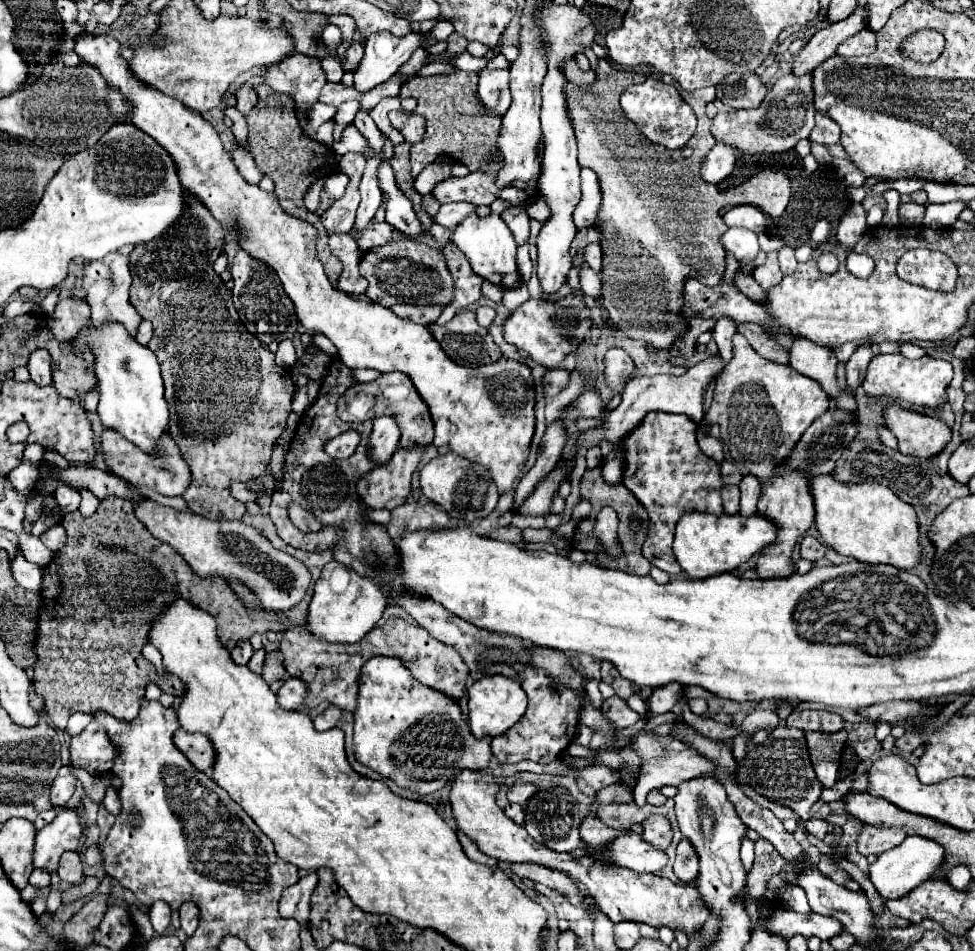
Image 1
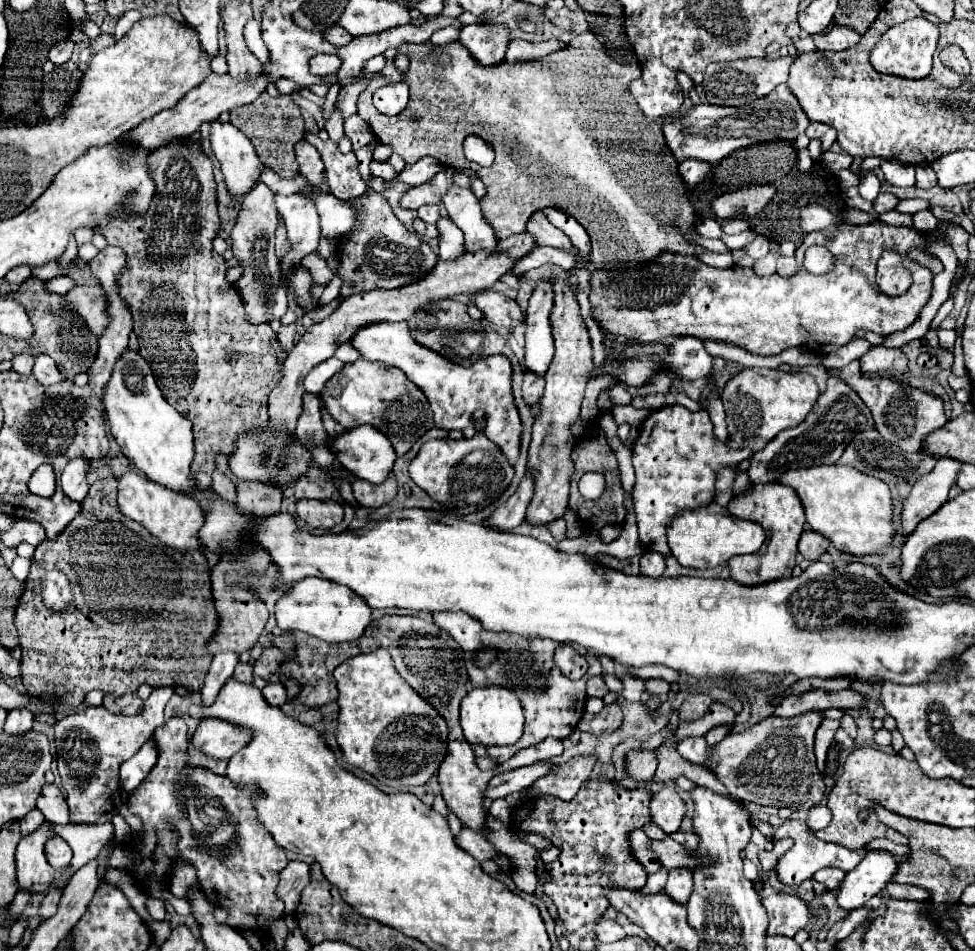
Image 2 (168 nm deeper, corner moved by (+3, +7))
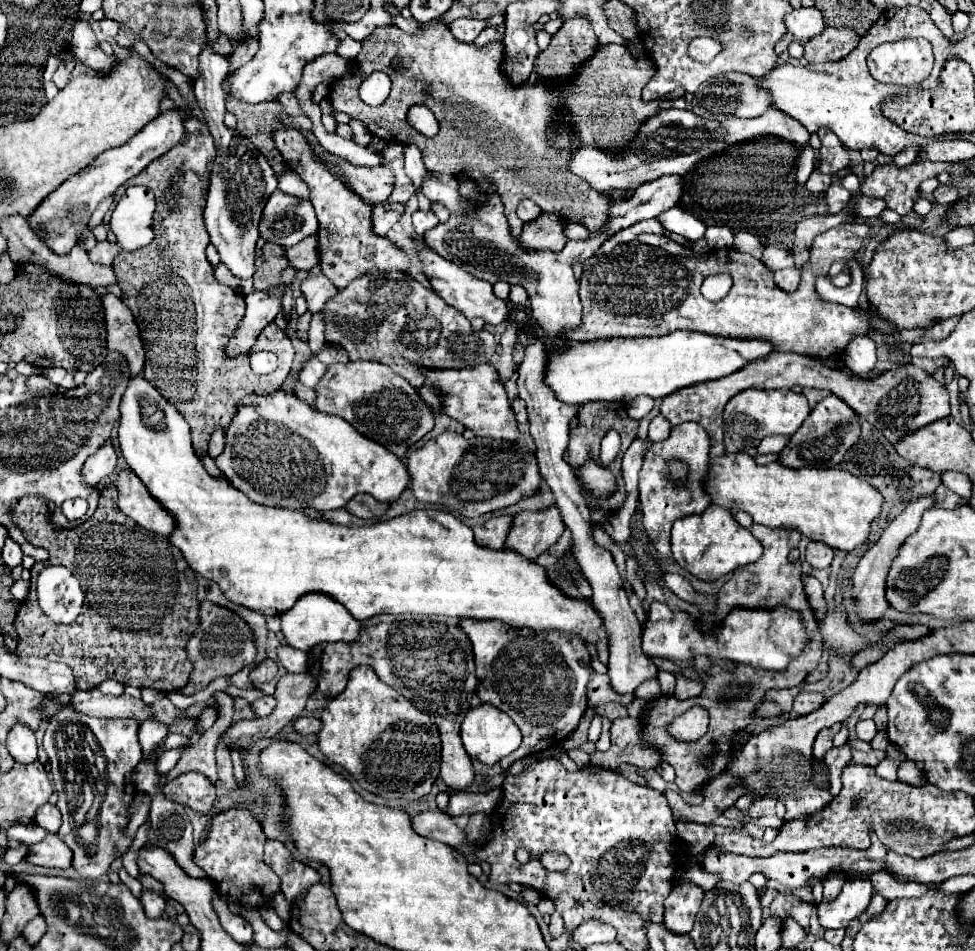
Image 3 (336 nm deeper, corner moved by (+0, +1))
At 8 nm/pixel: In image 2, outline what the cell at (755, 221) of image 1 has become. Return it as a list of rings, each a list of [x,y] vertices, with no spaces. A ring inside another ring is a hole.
[[[733,218],[733,220],[721,220],[721,226],[723,226],[723,232],[725,234],[739,234],[743,230],[747,230],[747,220],[743,218]]]

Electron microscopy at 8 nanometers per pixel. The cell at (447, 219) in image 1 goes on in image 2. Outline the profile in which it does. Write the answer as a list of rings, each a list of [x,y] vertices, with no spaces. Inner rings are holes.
[[[433,204],[433,206],[421,206],[419,210],[417,210],[417,214],[419,214],[419,218],[423,220],[423,222],[427,222],[427,224],[435,224],[437,220],[439,220],[439,208]]]

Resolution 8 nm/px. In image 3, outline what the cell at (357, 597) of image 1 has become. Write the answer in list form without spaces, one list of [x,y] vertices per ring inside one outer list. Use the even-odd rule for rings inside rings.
[[[322,592],[304,594],[302,598],[296,600],[294,608],[280,614],[280,620],[282,620],[282,634],[286,642],[306,652],[320,642],[354,642],[358,640],[358,634],[362,628],[362,622],[350,616],[350,612],[346,612],[346,608],[338,604],[338,600],[332,600]]]

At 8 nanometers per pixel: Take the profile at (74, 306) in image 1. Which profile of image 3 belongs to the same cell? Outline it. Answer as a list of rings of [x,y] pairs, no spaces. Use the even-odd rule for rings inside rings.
[[[114,294],[102,296],[102,308],[106,318],[106,340],[108,350],[118,350],[126,356],[132,376],[140,374],[144,368],[144,346],[140,340],[138,324],[122,300]]]

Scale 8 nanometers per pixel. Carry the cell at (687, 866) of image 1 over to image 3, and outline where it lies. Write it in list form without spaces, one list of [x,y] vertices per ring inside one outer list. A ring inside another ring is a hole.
[[[684,880],[674,882],[674,888],[664,902],[666,928],[670,928],[672,932],[690,932],[702,896],[704,891],[697,885]]]

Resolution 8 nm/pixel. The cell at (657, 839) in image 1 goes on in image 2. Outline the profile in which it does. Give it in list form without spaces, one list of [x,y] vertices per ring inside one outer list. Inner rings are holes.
[[[675,786],[659,788],[651,800],[651,816],[657,826],[661,826],[667,834],[673,834],[679,830],[683,818],[685,818],[687,806],[677,794]]]

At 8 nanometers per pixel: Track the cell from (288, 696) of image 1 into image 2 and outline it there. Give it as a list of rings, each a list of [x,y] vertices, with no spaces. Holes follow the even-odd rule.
[[[269,682],[269,684],[261,690],[261,694],[263,694],[265,702],[271,704],[271,706],[283,706],[283,704],[287,702],[287,690],[285,690],[285,686],[279,684],[279,682],[275,682],[275,684]]]

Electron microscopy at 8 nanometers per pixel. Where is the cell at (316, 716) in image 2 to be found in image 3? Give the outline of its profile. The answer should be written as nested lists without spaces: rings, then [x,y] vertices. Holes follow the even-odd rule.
[[[302,716],[294,722],[294,730],[298,734],[318,734],[320,732],[320,720],[314,716]]]

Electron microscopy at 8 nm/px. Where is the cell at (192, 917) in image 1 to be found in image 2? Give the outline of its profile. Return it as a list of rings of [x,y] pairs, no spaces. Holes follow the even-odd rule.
[[[179,862],[179,866],[175,866],[175,874],[171,876],[171,888],[169,890],[177,898],[185,898],[185,892],[195,882],[195,878],[197,878],[195,868],[189,862]]]

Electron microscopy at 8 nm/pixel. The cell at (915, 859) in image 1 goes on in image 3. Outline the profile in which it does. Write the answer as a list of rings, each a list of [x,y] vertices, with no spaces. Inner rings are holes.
[[[868,876],[846,878],[842,892],[832,902],[818,906],[820,924],[824,928],[846,928],[854,918],[866,912],[874,894],[874,886]]]

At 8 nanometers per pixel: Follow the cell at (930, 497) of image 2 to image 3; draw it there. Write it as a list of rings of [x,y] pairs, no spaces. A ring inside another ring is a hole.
[[[926,494],[926,496],[920,496],[918,500],[910,502],[904,512],[894,518],[888,528],[884,530],[884,534],[880,536],[880,540],[860,558],[858,562],[858,568],[854,572],[854,594],[852,598],[856,600],[856,608],[858,608],[858,614],[864,618],[864,620],[876,620],[884,614],[884,610],[888,608],[888,600],[886,600],[886,574],[894,562],[894,558],[898,556],[898,550],[902,548],[904,540],[918,530],[920,526],[920,518],[924,514],[924,510],[928,508],[934,508],[936,506],[936,494]]]

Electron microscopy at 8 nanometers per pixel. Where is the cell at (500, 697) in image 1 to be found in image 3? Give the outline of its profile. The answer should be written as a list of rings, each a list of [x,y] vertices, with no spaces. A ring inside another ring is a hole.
[[[480,704],[476,708],[470,708],[464,722],[462,722],[460,736],[462,736],[462,744],[464,744],[466,752],[470,754],[470,758],[480,760],[488,766],[496,764],[500,758],[508,756],[510,752],[514,752],[522,744],[522,732],[514,724],[514,720],[508,718],[506,712],[498,710],[492,704]]]

